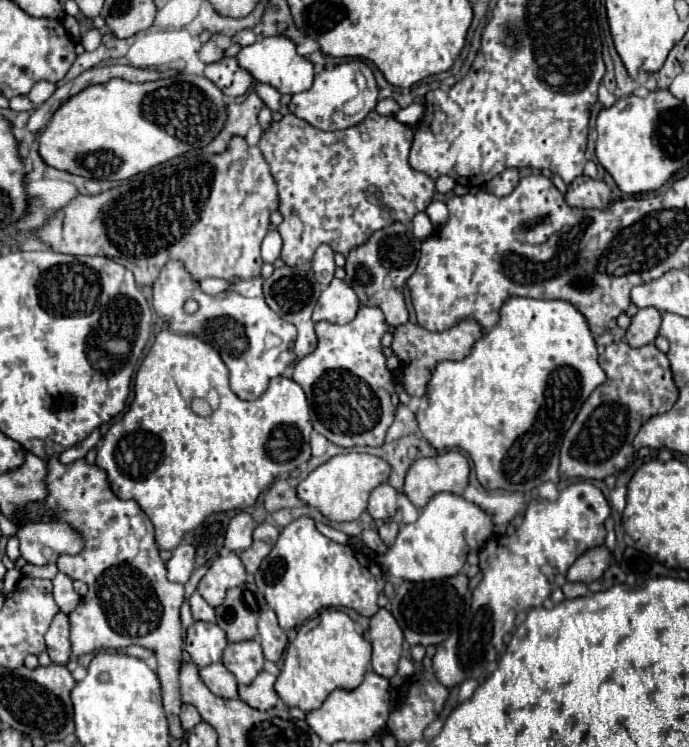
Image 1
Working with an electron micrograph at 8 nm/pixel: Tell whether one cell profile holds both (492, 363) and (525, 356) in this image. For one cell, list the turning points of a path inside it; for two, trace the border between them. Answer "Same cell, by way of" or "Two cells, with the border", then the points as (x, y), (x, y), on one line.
Same cell, by way of (508, 360)

